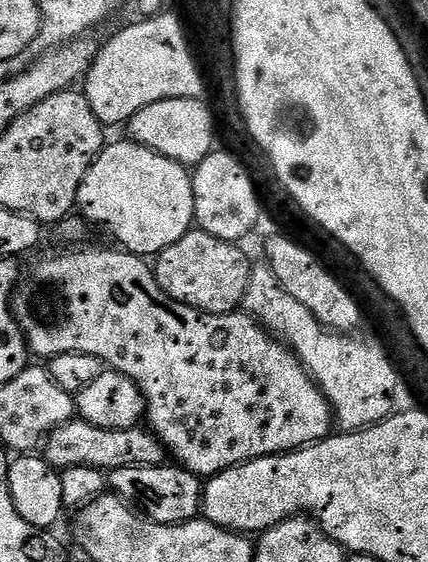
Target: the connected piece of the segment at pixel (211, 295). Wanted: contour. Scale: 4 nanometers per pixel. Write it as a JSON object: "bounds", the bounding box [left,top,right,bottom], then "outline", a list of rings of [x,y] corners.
{"bounds":[155,229,253,315],"outline":[[[190,229],[175,245],[167,245],[167,249],[157,254],[155,274],[167,297],[209,315],[231,315],[244,304],[253,272],[241,249],[238,244],[211,237],[206,231]]]}

